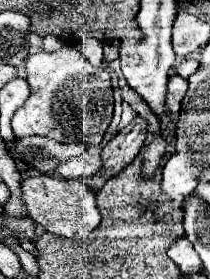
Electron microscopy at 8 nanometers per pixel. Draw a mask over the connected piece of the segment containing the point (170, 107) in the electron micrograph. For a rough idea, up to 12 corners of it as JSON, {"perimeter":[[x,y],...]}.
{"perimeter":[[178,74],[170,76],[166,110],[172,124],[178,122],[180,102],[188,82]]}

